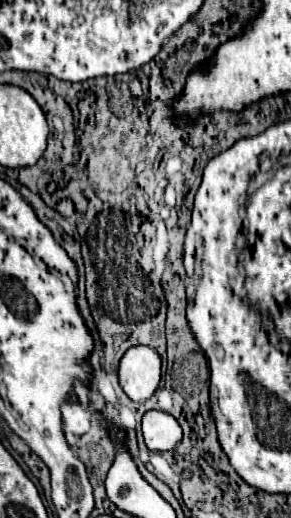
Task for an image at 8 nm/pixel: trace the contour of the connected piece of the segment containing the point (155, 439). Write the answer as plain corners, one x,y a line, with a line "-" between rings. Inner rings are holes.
159,410
145,412
141,420
141,430
147,448
153,452
173,450
175,444
181,440
179,422
167,412
159,412

